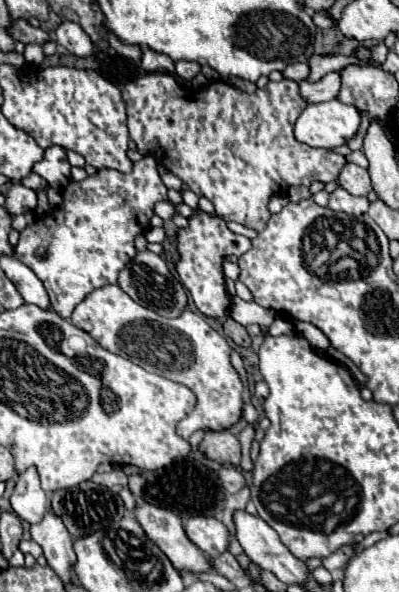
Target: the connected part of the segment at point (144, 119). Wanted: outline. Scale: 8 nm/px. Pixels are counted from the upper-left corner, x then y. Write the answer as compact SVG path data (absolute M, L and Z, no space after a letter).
M145 74L133 82L129 82L125 88L123 88L123 102L127 104L127 128L129 128L129 136L131 140L137 144L137 150L141 154L149 152L153 154L171 174L175 174L177 178L181 178L197 196L205 196L207 200L213 202L215 206L215 212L225 220L225 222L237 222L237 224L243 224L247 228L253 228L255 232L261 232L269 220L269 210L267 210L267 202L273 194L285 194L289 186L311 186L315 180L321 180L323 184L327 182L335 182L341 168L345 166L345 160L341 154L337 152L331 152L331 150L323 150L323 148L311 148L307 144L299 144L291 132L295 120L299 118L299 112L307 106L307 102L299 96L299 84L291 82L291 80L279 80L279 82L267 82L265 88L259 88L257 92L253 94L247 94L239 88L233 88L229 86L227 82L213 82L209 84L205 90L201 92L195 92L189 96L189 92L185 92L173 76L167 76L167 74Z

